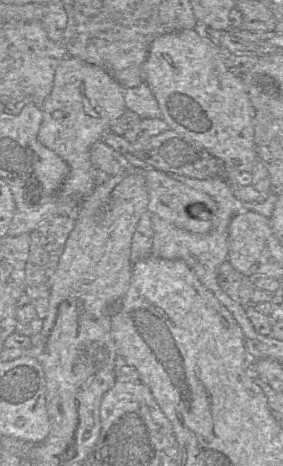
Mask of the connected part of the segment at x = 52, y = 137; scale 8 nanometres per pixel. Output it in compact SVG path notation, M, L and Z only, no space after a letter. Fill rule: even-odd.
M66 56L57 67L52 91L40 107L43 119L38 141L67 163L69 172L61 191L81 201L105 178L92 164L91 146L101 140L108 130L124 136L140 123L141 117L126 109L125 88L109 73L73 56Z

